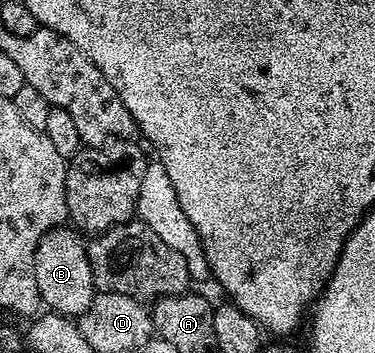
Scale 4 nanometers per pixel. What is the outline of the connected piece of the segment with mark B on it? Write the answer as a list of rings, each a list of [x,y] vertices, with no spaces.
[[[72,227],[52,228],[46,236],[42,236],[35,254],[35,282],[41,304],[59,316],[80,317],[82,312],[89,309],[95,295],[91,266],[85,253],[86,241],[80,238]]]

